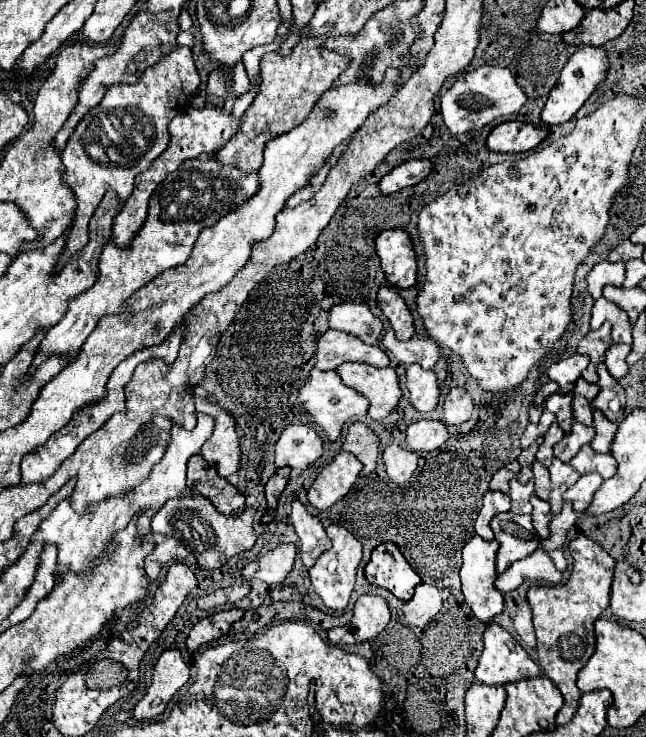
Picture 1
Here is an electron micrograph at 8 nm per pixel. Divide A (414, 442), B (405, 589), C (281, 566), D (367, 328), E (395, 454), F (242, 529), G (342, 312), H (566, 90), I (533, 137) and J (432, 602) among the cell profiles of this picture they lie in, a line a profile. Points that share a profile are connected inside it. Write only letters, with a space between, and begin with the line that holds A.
A
B
C
D G
E
F
H
I
J

